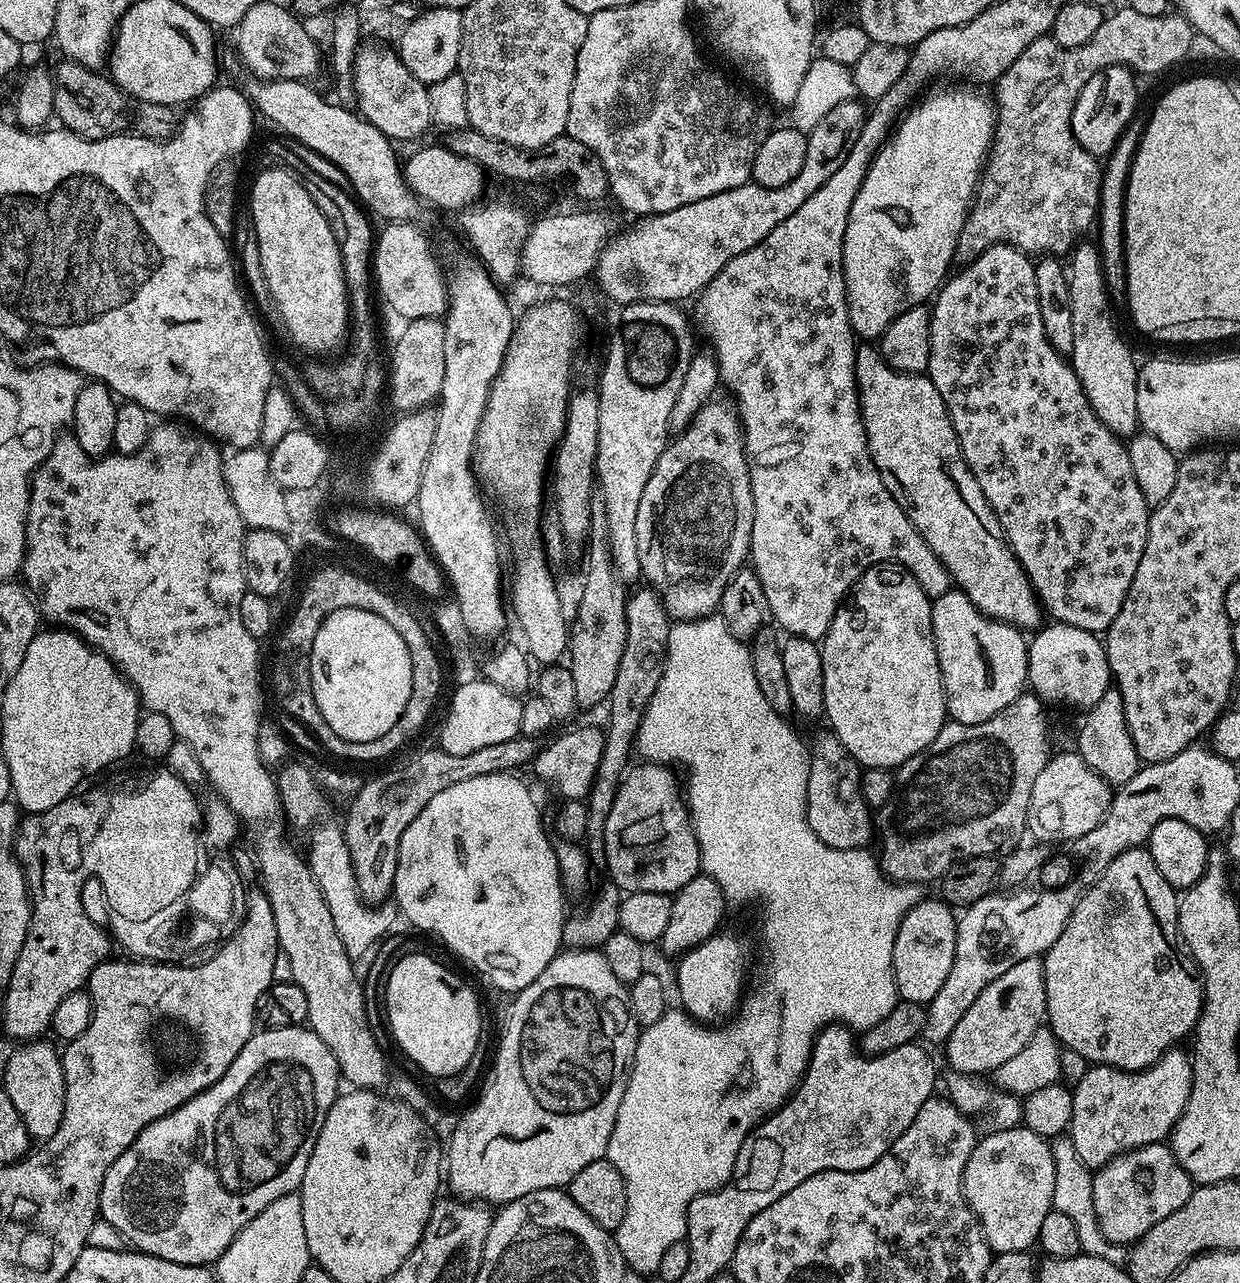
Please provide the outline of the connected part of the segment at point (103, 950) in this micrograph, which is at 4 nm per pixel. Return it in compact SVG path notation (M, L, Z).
M73 794L67 800L63 800L58 806L39 814L28 814L21 819L20 829L16 835L16 857L20 859L20 865L24 871L24 877L28 883L28 897L32 900L32 921L30 930L26 934L26 942L22 942L22 954L18 954L18 962L14 962L14 974L10 974L10 986L6 990L6 998L2 1002L4 1008L4 1032L8 1036L13 1036L16 1042L27 1042L43 1037L52 1027L52 1015L54 1010L58 1010L58 1005L66 994L74 994L81 991L87 985L90 974L103 961L113 955L112 944L108 941L108 936L84 913L84 900L80 897L80 880L82 881L82 865L80 862L80 851L78 850L78 833L84 832L86 822L90 815L87 803L79 800L79 795Z

